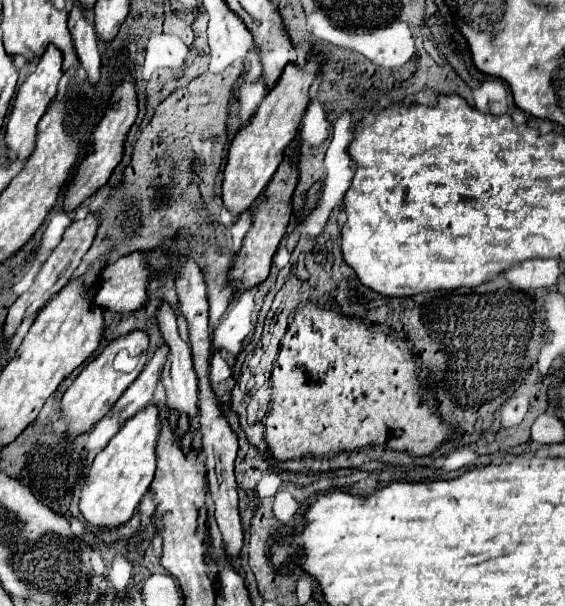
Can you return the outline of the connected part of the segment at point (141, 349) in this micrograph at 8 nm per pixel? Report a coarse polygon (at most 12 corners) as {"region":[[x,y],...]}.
{"region":[[134,329],[90,359],[62,397],[76,437],[98,423],[148,361]]}

